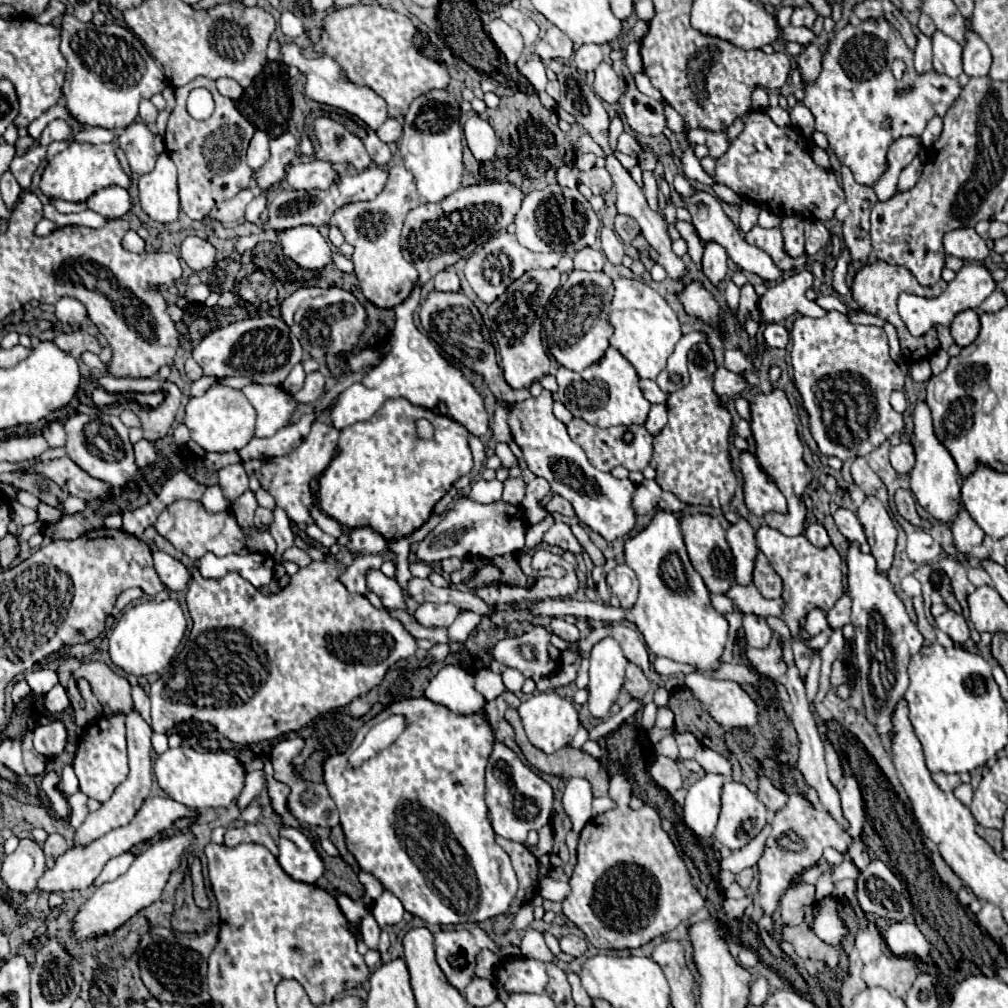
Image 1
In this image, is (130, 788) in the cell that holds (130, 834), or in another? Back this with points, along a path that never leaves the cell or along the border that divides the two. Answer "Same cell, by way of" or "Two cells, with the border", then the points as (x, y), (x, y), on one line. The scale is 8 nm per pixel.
Two cells, with the border (73, 845), (75, 847), (86, 847), (99, 839), (99, 837), (109, 833), (109, 831), (128, 825), (145, 802), (145, 799), (151, 796)

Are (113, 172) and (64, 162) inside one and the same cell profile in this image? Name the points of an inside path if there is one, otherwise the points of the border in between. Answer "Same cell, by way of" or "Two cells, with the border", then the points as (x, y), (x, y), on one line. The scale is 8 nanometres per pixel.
Same cell, by way of (73, 163)

